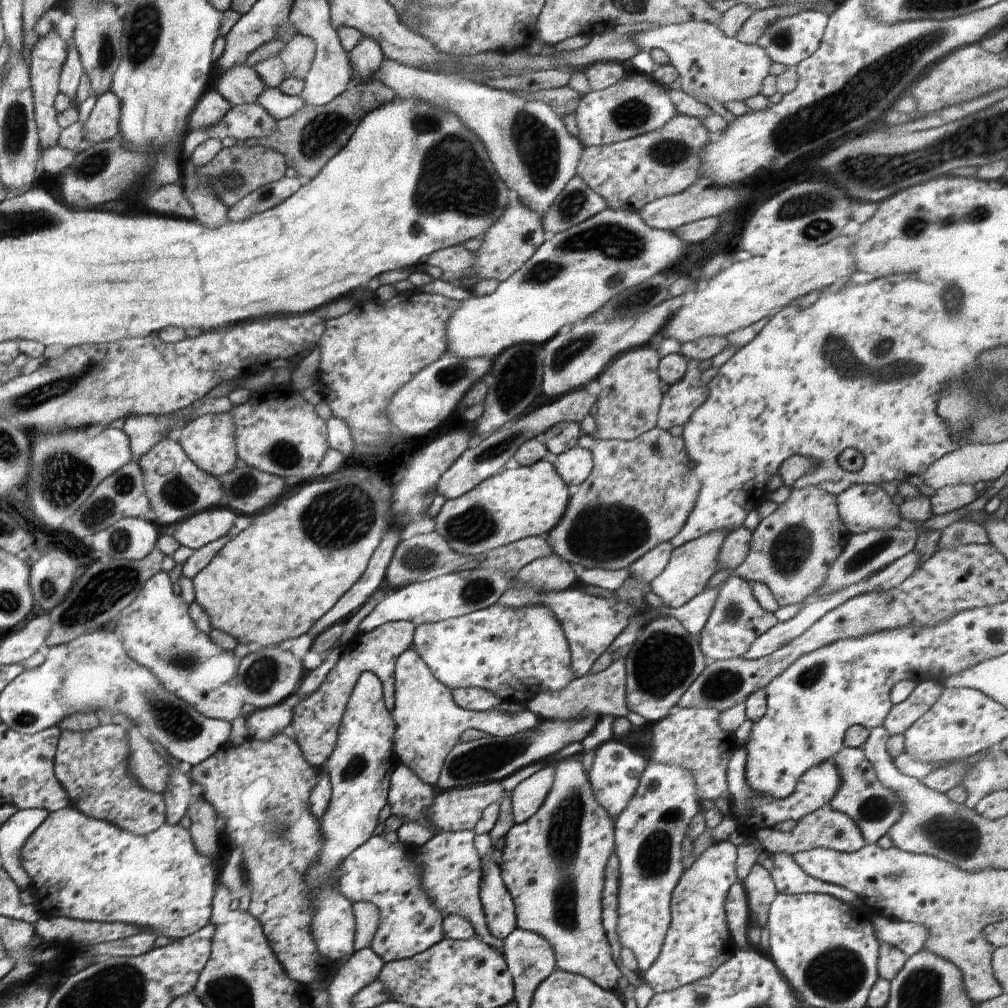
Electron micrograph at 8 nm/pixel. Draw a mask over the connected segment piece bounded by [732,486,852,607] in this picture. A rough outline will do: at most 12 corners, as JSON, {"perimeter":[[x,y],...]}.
{"perimeter":[[811,486],[752,531],[732,575],[780,607],[822,588],[851,535]]}

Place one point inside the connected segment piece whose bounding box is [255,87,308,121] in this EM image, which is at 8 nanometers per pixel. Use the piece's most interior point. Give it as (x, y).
(279, 105)

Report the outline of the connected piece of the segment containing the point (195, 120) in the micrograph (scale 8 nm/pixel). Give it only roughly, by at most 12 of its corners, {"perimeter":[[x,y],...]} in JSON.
{"perimeter":[[207,88],[189,115],[187,130],[218,124],[232,107]]}

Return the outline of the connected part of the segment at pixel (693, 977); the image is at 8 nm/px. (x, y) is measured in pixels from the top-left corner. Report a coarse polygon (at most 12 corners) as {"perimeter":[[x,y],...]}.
{"perimeter":[[706,848],[670,900],[655,993],[710,976],[738,948],[724,902],[738,848]]}

